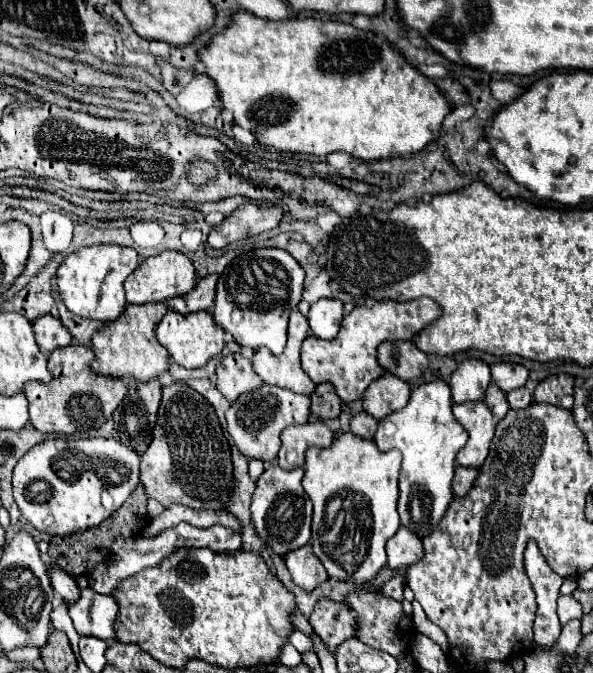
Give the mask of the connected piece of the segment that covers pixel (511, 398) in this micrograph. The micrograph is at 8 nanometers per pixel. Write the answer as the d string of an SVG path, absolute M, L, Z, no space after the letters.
M520 387L520 389L508 391L506 397L508 397L508 405L512 409L526 409L532 403L532 393L530 393L528 387Z

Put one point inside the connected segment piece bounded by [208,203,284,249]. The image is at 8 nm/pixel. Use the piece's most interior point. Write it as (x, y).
(248, 220)

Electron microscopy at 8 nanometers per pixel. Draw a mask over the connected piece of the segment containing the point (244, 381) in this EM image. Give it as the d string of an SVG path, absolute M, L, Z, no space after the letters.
M240 353L222 357L216 367L216 387L228 401L236 401L242 393L254 391L260 385L262 379L252 371L252 363Z

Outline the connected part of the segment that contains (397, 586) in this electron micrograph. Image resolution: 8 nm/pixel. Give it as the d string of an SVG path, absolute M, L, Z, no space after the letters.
M396 571L396 575L394 575L382 589L384 589L384 593L390 595L392 599L404 601L404 595L402 595L402 591L404 591L404 577L402 577L398 571Z

